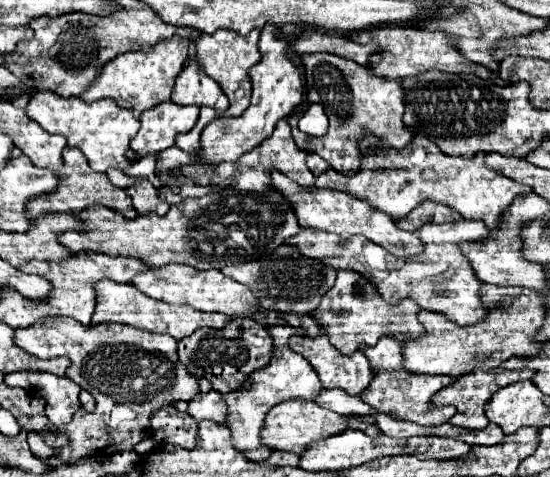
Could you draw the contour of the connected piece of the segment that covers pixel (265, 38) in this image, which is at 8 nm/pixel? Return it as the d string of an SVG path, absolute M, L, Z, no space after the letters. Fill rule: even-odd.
M265 25L259 37L261 61L253 65L253 69L249 69L249 79L253 87L251 105L243 115L213 119L201 131L201 151L199 151L199 161L197 161L199 165L215 167L227 159L239 159L253 147L261 145L267 137L271 137L277 121L291 115L291 111L299 105L303 97L301 69L291 63L287 49L289 49L289 43L279 37L279 29L273 25Z

